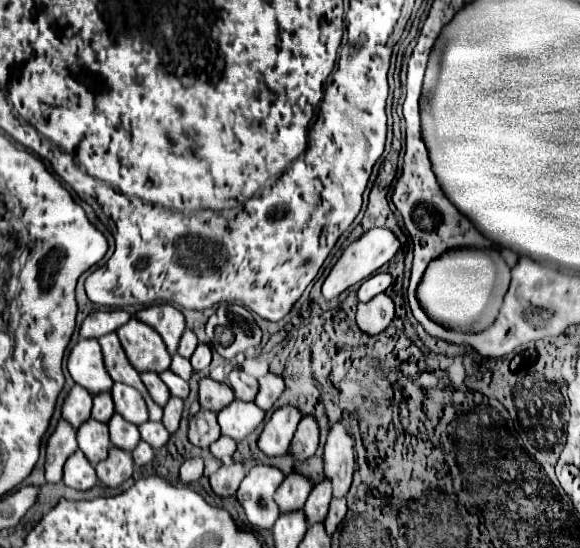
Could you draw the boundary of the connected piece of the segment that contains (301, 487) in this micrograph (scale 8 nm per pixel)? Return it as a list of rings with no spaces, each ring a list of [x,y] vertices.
[[[289,474],[283,484],[279,486],[277,494],[275,494],[275,502],[279,504],[279,510],[285,512],[295,512],[301,510],[307,496],[311,492],[311,482],[301,476],[301,474]]]

